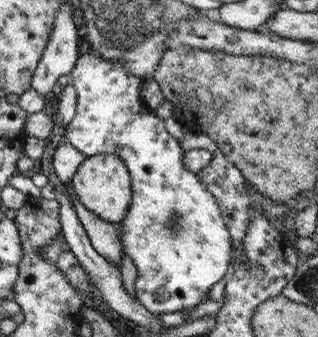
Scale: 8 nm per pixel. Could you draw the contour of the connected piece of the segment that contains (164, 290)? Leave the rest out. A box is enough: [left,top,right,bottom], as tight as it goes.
[62,45,232,315]

